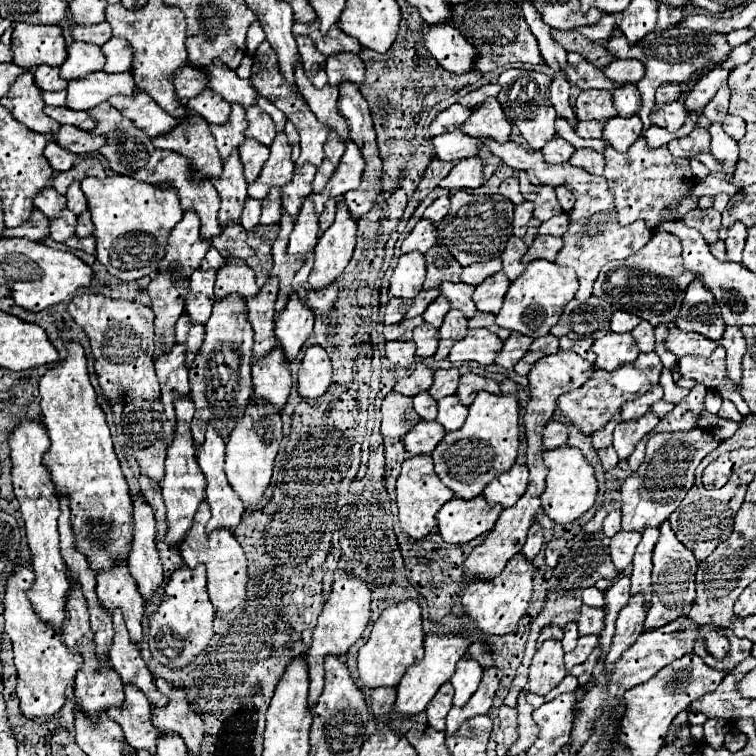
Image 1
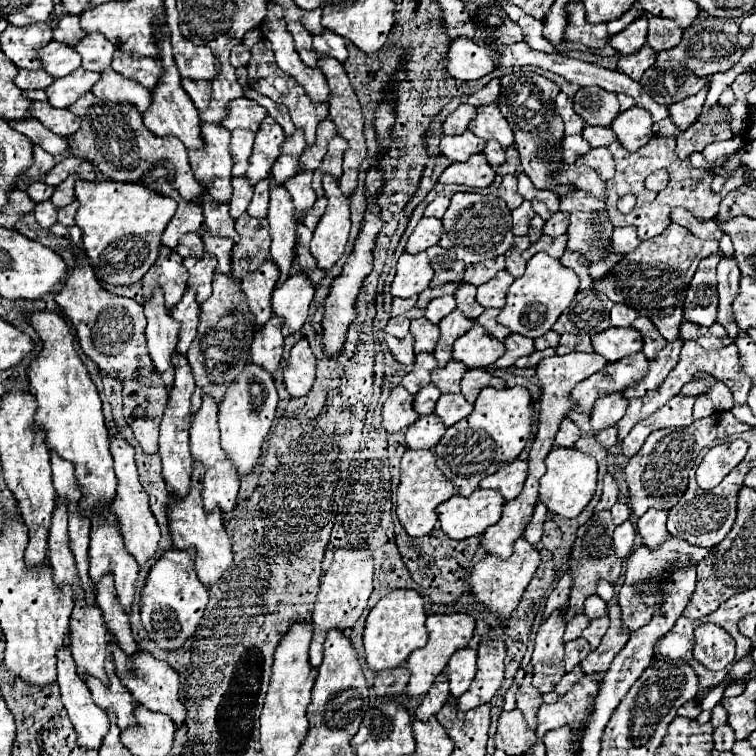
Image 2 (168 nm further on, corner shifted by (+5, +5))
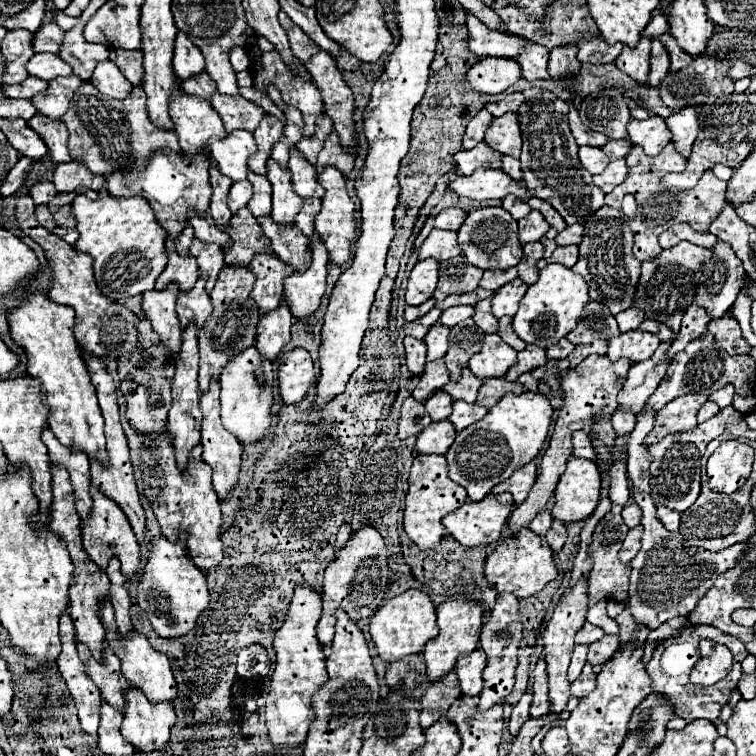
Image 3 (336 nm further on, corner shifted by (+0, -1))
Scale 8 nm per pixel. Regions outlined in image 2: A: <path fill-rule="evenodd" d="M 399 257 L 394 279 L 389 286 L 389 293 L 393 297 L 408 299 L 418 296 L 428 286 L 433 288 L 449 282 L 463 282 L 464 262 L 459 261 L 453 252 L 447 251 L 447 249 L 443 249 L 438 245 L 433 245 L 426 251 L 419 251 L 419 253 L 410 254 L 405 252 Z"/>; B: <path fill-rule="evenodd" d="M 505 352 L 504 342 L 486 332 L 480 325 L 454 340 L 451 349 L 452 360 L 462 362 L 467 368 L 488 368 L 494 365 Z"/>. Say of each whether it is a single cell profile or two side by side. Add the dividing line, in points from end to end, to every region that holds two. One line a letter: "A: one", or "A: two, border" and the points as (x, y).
A: two, border (425, 251), (432, 270), (429, 285)
B: one

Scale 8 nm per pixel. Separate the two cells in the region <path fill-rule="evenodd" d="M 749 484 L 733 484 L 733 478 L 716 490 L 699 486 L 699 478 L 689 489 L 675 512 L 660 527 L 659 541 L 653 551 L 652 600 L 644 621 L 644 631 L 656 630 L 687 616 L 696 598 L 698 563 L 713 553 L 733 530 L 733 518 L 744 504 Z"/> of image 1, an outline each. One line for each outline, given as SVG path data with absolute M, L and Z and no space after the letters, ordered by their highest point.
M697 478L697 482L689 489L677 510L669 516L668 519L675 537L688 550L691 550L698 563L709 557L714 552L713 550L731 535L734 526L733 518L739 507L744 504L747 486L749 484L733 484L733 478L729 478L722 488L707 490L705 487L699 486L699 478Z
M669 519L661 524L659 541L656 543L652 559L652 600L644 621L644 631L656 630L674 622L676 618L687 616L696 598L698 561L691 550L677 540Z

